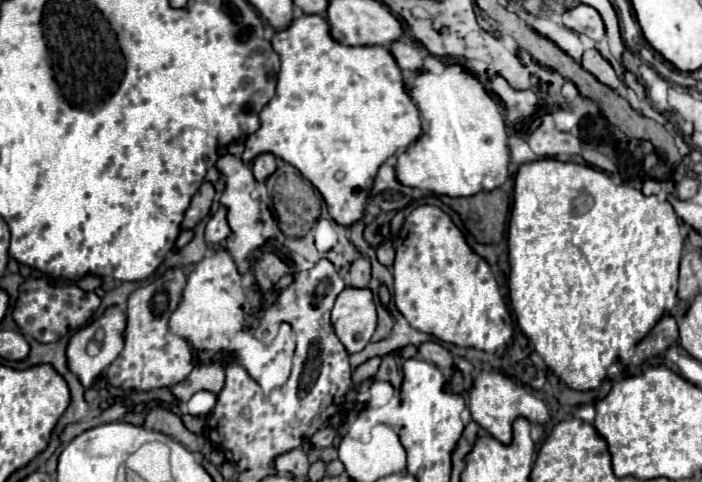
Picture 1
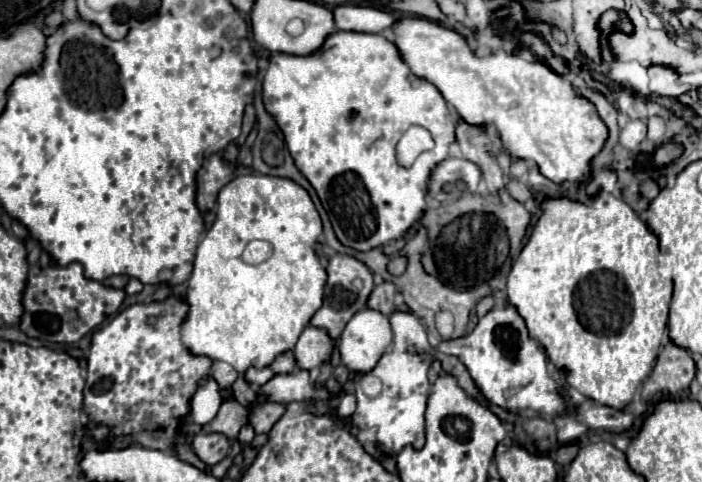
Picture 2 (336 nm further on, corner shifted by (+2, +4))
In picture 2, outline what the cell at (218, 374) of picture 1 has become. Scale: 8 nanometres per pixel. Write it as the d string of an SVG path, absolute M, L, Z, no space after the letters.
M225 399L217 417L211 423L203 425L203 431L223 433L229 441L233 441L245 423L247 423L247 409L239 405L235 399Z

